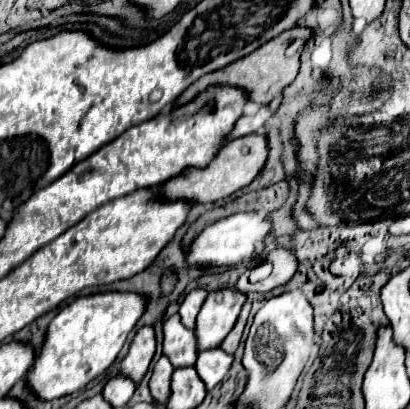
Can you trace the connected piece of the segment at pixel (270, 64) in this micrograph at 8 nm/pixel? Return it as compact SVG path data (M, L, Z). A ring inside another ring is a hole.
M295 26L289 32L283 32L281 36L269 40L269 44L263 44L261 48L257 48L257 52L251 52L249 56L245 56L241 60L235 60L233 64L229 64L229 66L225 66L225 68L221 68L221 70L217 70L209 76L203 76L201 80L193 82L187 88L187 92L181 94L177 104L185 104L185 102L193 100L197 96L197 92L207 88L209 84L235 84L243 90L249 90L253 102L267 104L275 96L279 96L297 78L297 72L299 72L299 66L301 66L301 52L303 52L303 46L309 38L311 38L311 30L305 28L305 26Z

